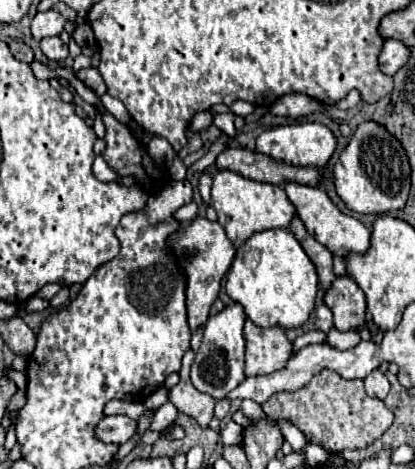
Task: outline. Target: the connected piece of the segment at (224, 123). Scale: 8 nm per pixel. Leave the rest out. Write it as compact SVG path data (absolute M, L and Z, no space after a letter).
M231 112L216 114L213 116L213 125L229 137L235 137L236 129L234 126L235 115Z

